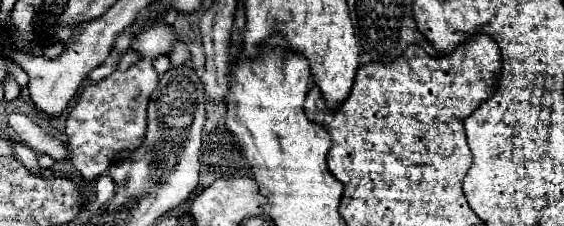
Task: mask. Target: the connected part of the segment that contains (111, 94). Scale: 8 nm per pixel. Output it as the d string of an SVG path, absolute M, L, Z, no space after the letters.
M163 19L153 21L133 39L133 49L143 55L141 61L125 73L117 71L99 83L89 83L81 93L65 123L65 133L69 137L67 147L73 155L71 161L85 181L83 191L87 191L87 185L95 181L95 177L119 161L121 151L133 151L141 145L141 139L145 137L145 107L159 83L159 75L153 69L153 59L157 55L165 55L173 43L175 35L171 27Z

